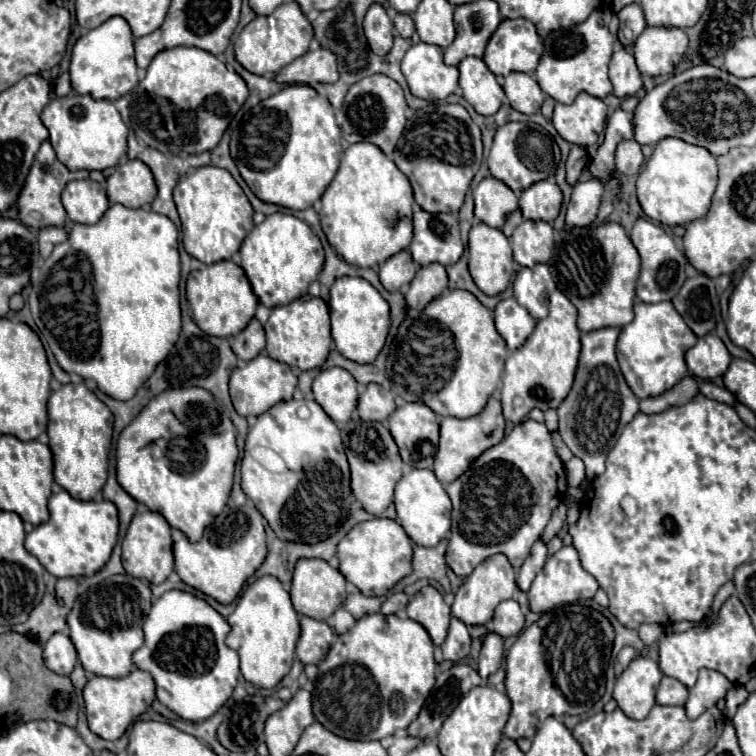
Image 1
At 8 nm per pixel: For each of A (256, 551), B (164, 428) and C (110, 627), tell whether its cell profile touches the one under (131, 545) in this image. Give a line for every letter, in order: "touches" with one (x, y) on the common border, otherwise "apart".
A: touches (172, 544)
B: touches (162, 517)
C: touches (135, 577)

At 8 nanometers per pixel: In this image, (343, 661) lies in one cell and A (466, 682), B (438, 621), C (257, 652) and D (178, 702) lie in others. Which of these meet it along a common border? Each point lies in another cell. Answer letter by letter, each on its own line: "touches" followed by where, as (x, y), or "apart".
A: touches (419, 711)
B: touches (423, 626)
C: apart
D: apart

